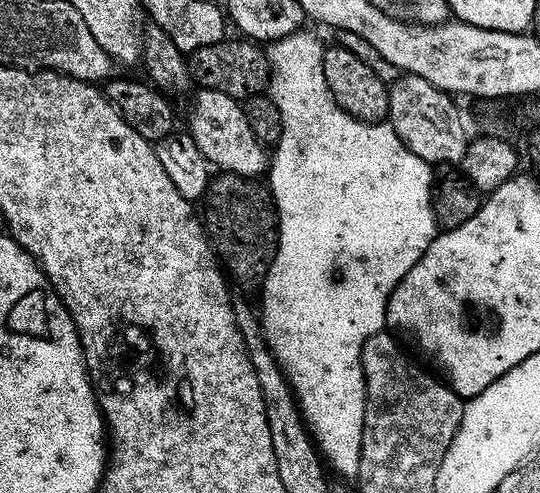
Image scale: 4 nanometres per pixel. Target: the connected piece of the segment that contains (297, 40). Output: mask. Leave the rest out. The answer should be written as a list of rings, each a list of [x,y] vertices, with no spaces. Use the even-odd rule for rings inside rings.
[[[301,29],[292,35],[287,35],[281,39],[277,39],[275,43],[267,48],[266,54],[268,57],[268,65],[270,68],[270,94],[276,100],[278,105],[278,113],[282,113],[282,137],[280,142],[275,144],[274,154],[270,159],[270,166],[266,171],[266,183],[270,188],[275,202],[276,213],[278,216],[278,233],[282,237],[282,245],[280,246],[280,259],[274,265],[274,272],[272,272],[272,279],[267,283],[264,295],[264,308],[259,308],[258,318],[262,324],[264,339],[268,343],[268,348],[272,351],[272,355],[276,358],[276,363],[284,371],[285,377],[288,378],[288,384],[292,386],[292,392],[296,395],[296,401],[300,405],[300,411],[304,414],[304,421],[308,425],[308,430],[311,431],[313,440],[323,458],[326,460],[327,466],[333,472],[337,471],[337,476],[348,477],[344,475],[352,475],[352,477],[359,476],[360,473],[360,442],[362,441],[362,429],[364,428],[364,400],[366,398],[364,393],[364,370],[362,370],[362,345],[371,335],[376,335],[380,331],[385,330],[386,320],[388,318],[388,298],[392,295],[392,290],[398,285],[398,281],[402,281],[402,277],[406,277],[406,273],[410,273],[410,269],[414,269],[414,265],[418,261],[418,257],[422,257],[422,253],[426,253],[426,249],[432,244],[433,239],[438,234],[436,225],[436,214],[432,212],[432,189],[434,186],[434,178],[432,179],[433,168],[426,161],[422,161],[422,157],[415,155],[404,142],[398,137],[398,133],[392,128],[391,122],[385,121],[382,123],[363,123],[354,117],[350,117],[350,113],[346,113],[334,101],[334,97],[330,93],[330,89],[326,85],[326,73],[324,72],[324,52],[326,50],[325,44],[320,44],[314,36],[308,32],[308,29]]]

